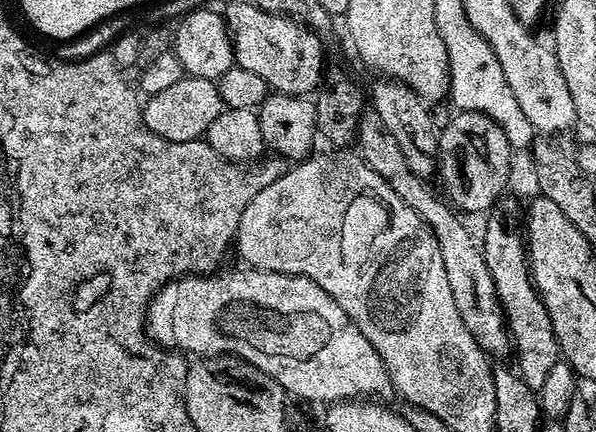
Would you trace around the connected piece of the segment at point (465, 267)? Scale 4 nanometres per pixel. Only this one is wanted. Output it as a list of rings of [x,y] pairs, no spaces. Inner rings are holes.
[[[373,110],[363,111],[358,123],[357,144],[356,152],[363,162],[372,166],[372,170],[376,170],[376,174],[380,174],[380,178],[384,178],[384,182],[388,182],[388,186],[392,186],[392,190],[400,194],[403,202],[412,206],[412,210],[416,210],[416,214],[420,214],[420,218],[424,218],[426,225],[434,231],[434,237],[440,246],[440,258],[444,258],[448,286],[452,286],[452,298],[465,332],[472,334],[472,338],[481,346],[487,357],[509,357],[512,352],[510,332],[506,329],[502,303],[496,294],[496,282],[492,282],[492,270],[488,270],[488,262],[484,258],[479,241],[470,237],[470,232],[462,221],[465,219],[445,199],[440,198],[437,191],[434,193],[423,177],[412,174],[408,158],[404,158],[404,153],[400,151],[396,138],[392,138],[388,126],[380,122],[380,114]]]

